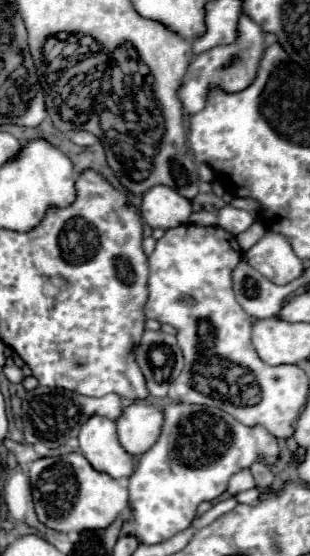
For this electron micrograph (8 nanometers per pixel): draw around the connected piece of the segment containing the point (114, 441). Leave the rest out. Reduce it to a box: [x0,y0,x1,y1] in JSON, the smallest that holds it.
[79,416,133,480]

